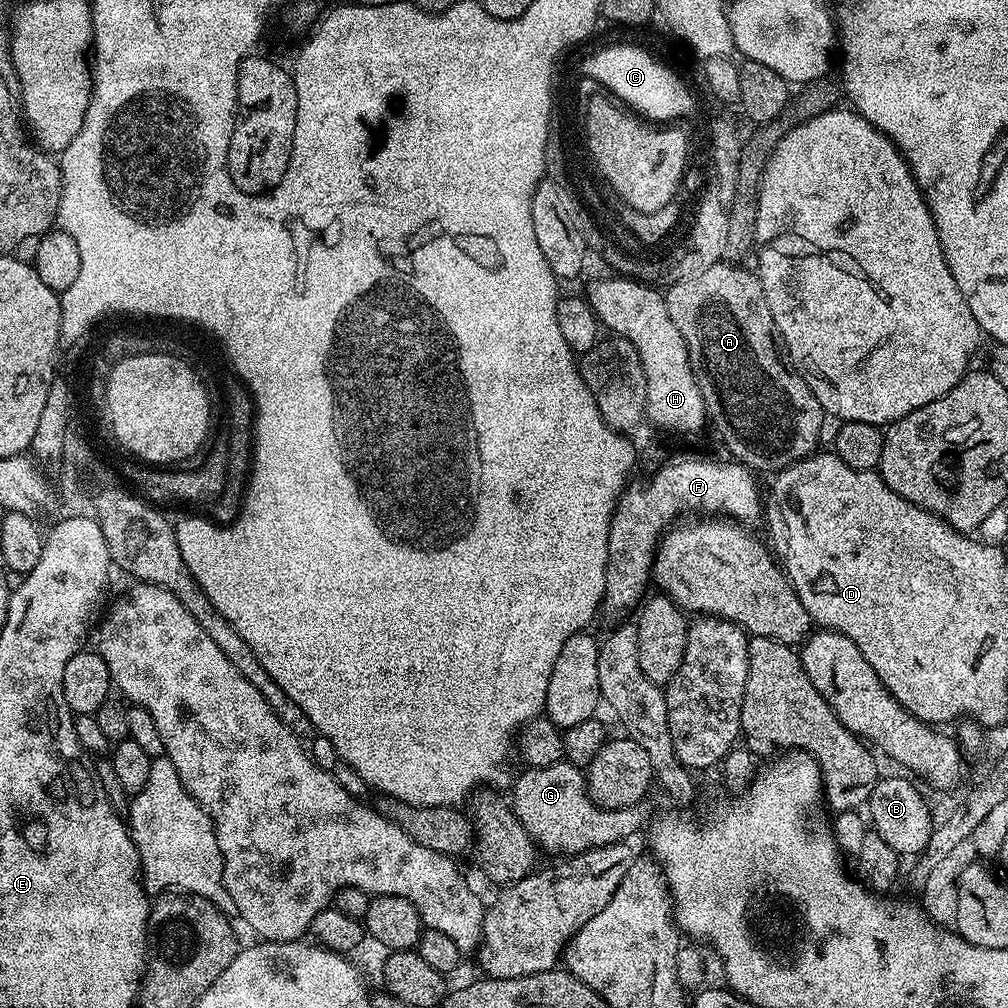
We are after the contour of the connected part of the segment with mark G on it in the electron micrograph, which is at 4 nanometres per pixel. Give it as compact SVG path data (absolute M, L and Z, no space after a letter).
M561 762L541 768L525 767L520 777L515 777L511 785L510 807L515 812L518 822L532 835L537 849L548 852L564 852L565 857L575 856L577 852L585 852L587 848L601 848L611 844L631 841L635 832L644 828L644 823L656 812L655 795L649 794L633 806L633 808L601 808L592 801L588 793L588 781L585 773L576 765Z

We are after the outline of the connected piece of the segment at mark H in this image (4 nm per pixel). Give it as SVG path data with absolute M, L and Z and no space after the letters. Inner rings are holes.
M623 276L597 279L592 285L590 303L597 320L609 333L626 337L638 350L642 368L648 368L647 419L668 432L698 431L708 420L708 410L704 407L702 390L698 390L688 347L678 326L674 326L674 318L670 318L670 310L666 310L663 295L651 284L636 288Z

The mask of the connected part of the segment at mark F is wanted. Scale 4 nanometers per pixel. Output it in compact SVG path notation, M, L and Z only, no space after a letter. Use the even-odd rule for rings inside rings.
M684 456L681 460L669 459L652 473L653 476L645 484L629 483L616 502L616 513L612 516L608 535L605 609L613 608L620 612L623 608L635 609L641 603L642 597L649 591L648 584L650 588L652 563L656 561L660 537L668 531L673 521L683 517L680 516L683 512L719 514L737 522L749 522L760 516L757 477L739 462L728 458L707 460L704 456Z

